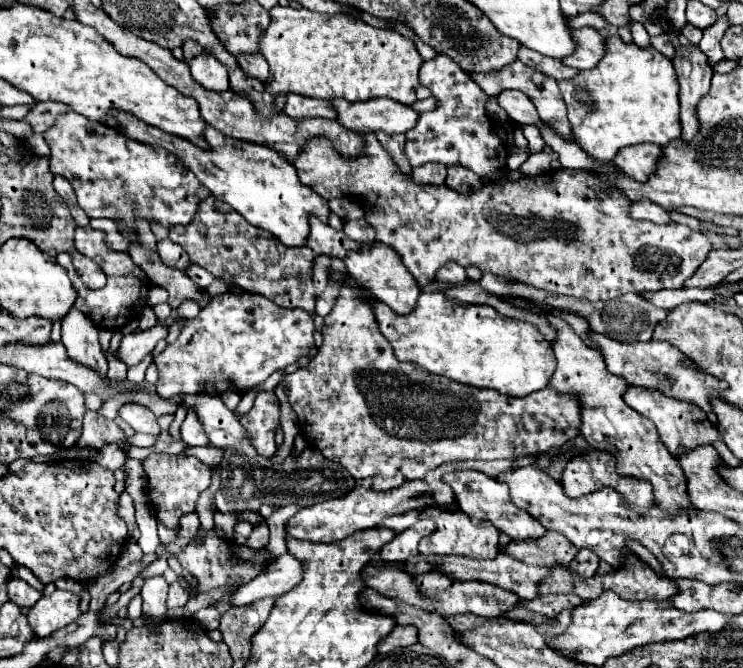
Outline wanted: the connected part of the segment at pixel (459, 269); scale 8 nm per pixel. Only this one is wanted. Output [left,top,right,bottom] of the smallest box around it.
[436,263,466,285]

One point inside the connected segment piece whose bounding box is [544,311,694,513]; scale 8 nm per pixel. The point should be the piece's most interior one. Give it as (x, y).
(608, 423)

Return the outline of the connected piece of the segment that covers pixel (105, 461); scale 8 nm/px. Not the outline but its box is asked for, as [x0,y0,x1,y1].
[98,445,124,469]

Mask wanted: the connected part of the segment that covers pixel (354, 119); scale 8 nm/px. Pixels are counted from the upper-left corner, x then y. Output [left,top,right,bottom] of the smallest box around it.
[332,99,418,135]

